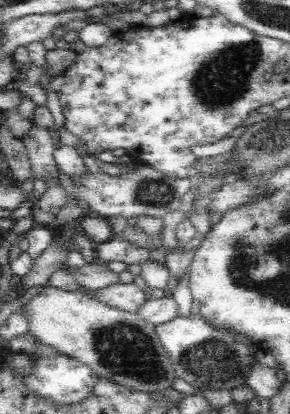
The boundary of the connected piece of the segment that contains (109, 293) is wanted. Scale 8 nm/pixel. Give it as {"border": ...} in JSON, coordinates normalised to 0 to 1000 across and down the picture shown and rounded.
{"border":[[[462,684],[386,686],[345,700],[314,703],[307,715],[331,727],[379,739],[379,744],[417,746],[424,754],[469,756],[476,744],[503,729],[497,703],[483,700]]]}

